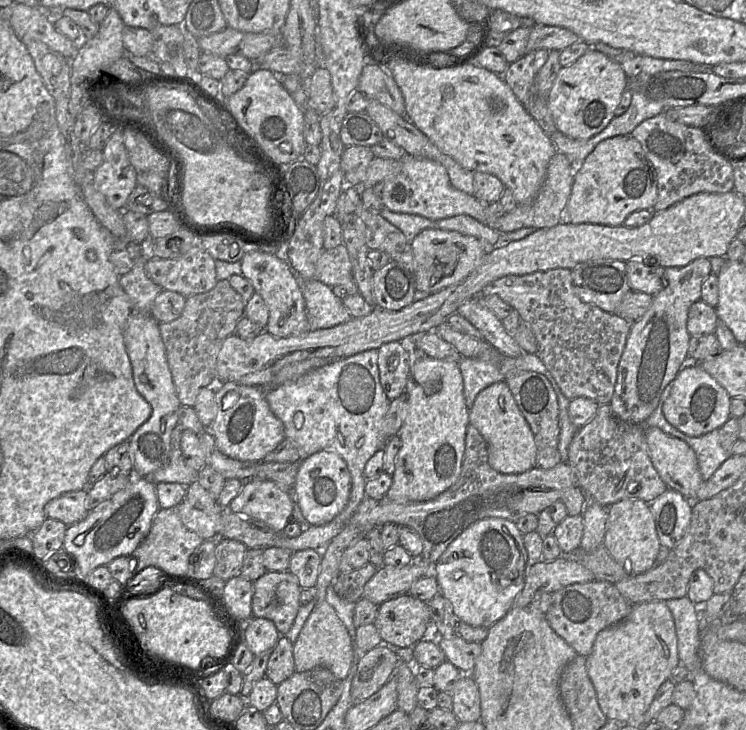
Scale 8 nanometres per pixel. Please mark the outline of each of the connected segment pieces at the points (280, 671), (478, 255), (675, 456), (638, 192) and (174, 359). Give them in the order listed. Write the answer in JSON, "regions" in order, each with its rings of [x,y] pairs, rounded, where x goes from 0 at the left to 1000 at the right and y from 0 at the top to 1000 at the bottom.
{"regions":[[[[377,871],[362,893],[355,927],[371,940],[395,921],[393,886],[390,878]]],[[[587,311],[562,318],[551,338],[555,355],[556,411],[571,408],[619,385],[642,363],[651,347],[647,333],[638,325]]],[[[869,585],[863,596],[869,623],[894,668],[909,673],[925,686],[933,686],[934,674],[945,659],[929,615],[882,585]]],[[[847,185],[806,193],[779,226],[769,227],[769,248],[755,303],[831,310],[849,290],[874,288],[881,271],[879,238],[859,197]]],[[[295,384],[282,399],[251,407],[240,436],[227,442],[212,442],[227,507],[244,558],[260,558],[267,537],[282,529],[288,519],[288,497],[292,481],[299,467],[315,458],[319,440],[328,433],[328,418],[330,414],[310,393],[306,384]]]]}

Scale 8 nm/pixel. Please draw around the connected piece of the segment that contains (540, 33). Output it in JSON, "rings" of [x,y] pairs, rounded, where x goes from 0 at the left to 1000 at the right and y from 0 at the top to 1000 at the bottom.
{"rings":[[[716,34],[705,62],[705,73],[723,67],[752,70],[776,56],[767,42],[745,36]]]}

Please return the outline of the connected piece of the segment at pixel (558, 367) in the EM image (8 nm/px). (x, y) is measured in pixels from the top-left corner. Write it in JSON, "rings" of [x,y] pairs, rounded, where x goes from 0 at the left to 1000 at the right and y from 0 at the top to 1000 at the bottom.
{"rings":[[[764,368],[678,377],[650,392],[645,404],[668,404],[710,445],[720,464],[718,485],[759,545],[786,544],[802,555],[818,552],[846,442],[777,411],[768,396]]]}

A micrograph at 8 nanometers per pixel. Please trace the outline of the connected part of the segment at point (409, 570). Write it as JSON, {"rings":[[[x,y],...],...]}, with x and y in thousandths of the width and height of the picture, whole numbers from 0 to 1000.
{"rings":[[[554,764],[540,777],[511,775],[489,800],[487,819],[504,829],[548,811],[552,800],[560,793],[582,788],[579,774],[564,764]]]}

